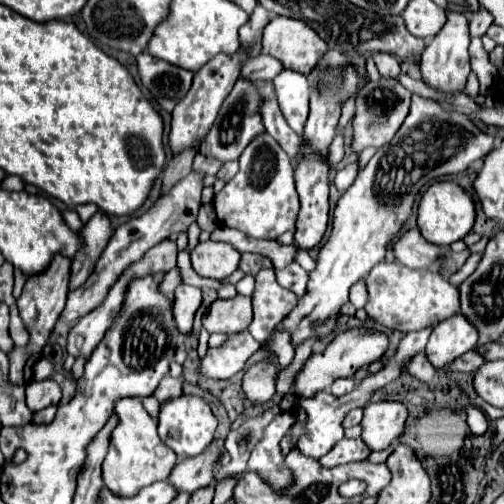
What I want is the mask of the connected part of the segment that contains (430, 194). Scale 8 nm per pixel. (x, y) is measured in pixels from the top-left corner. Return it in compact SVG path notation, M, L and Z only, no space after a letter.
M435 182L423 194L417 208L417 226L427 242L437 246L449 246L455 240L463 240L463 236L471 230L475 220L473 200L463 188L455 182Z

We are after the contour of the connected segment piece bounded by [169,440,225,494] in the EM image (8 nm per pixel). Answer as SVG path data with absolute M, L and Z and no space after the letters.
M213 440L207 452L195 458L179 458L175 464L169 482L179 492L195 492L199 488L207 488L207 484L215 484L215 466L225 450L225 440Z

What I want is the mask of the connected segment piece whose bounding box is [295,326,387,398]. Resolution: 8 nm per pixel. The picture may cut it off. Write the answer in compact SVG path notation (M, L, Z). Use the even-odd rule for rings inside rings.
M361 326L361 328L353 328L353 330L341 332L325 348L325 352L309 356L309 360L305 362L305 366L295 376L295 396L297 398L311 398L317 392L327 390L337 378L351 378L361 366L367 366L367 364L379 360L385 350L387 350L387 336L381 334L381 332L377 332L377 330Z

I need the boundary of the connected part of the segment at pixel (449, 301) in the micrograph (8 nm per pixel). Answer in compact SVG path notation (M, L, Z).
M381 262L365 278L369 300L365 304L367 314L381 326L399 330L403 334L435 326L437 322L451 318L459 312L459 290L449 284L439 272L411 270L399 262Z

